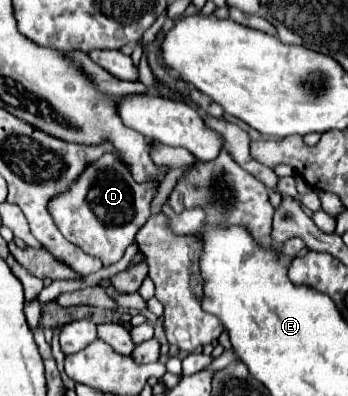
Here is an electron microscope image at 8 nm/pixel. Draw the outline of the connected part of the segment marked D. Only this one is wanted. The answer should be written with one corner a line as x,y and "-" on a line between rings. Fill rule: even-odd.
105,153
95,163
87,165
79,175
79,181
49,201
49,213
67,241
83,249
85,253
101,259
101,263
117,263
125,249
135,241
137,231
149,219
149,203
157,195
159,181
137,183
131,171
117,153

